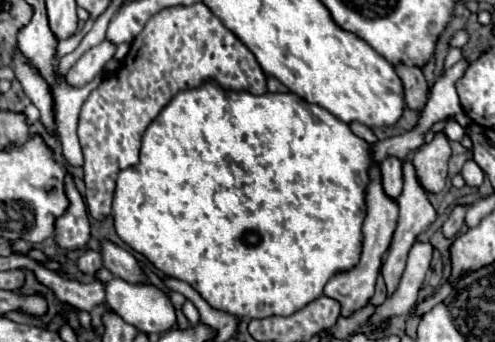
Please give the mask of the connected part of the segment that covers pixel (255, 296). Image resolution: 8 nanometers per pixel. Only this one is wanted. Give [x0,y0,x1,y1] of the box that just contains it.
[112,60,466,320]

